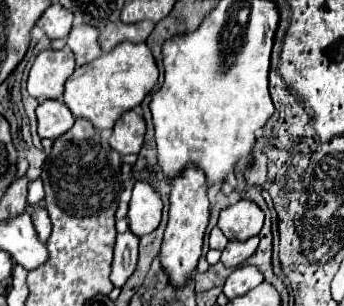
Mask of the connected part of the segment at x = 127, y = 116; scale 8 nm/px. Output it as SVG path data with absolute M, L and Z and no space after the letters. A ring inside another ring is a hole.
M127 111L119 117L113 127L113 135L109 137L109 145L119 155L139 153L145 137L145 121L137 111Z

